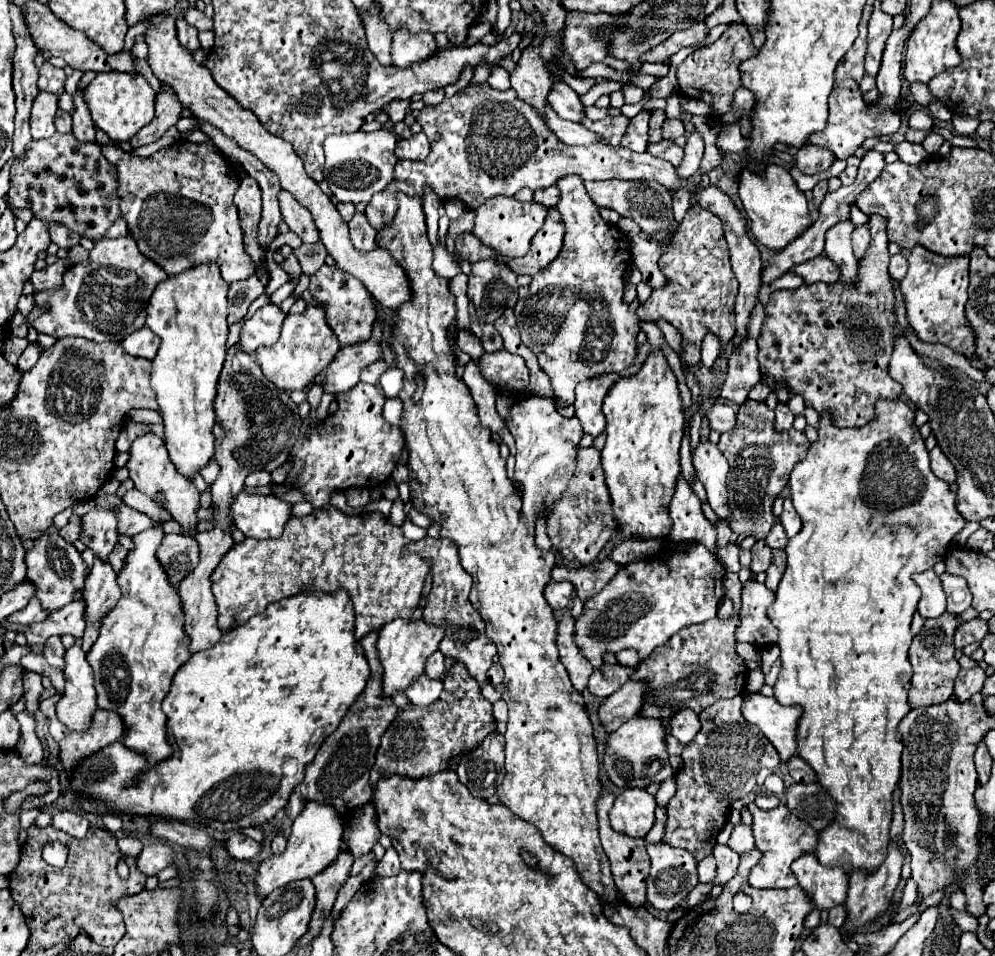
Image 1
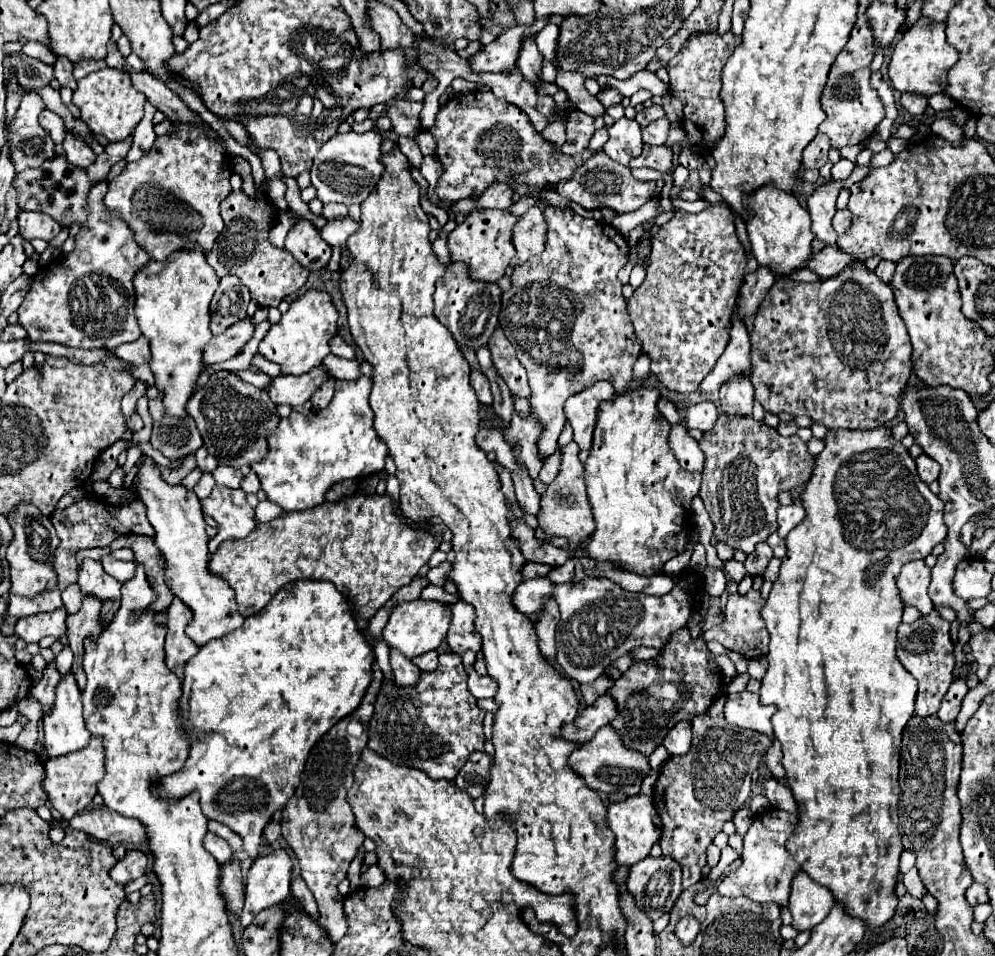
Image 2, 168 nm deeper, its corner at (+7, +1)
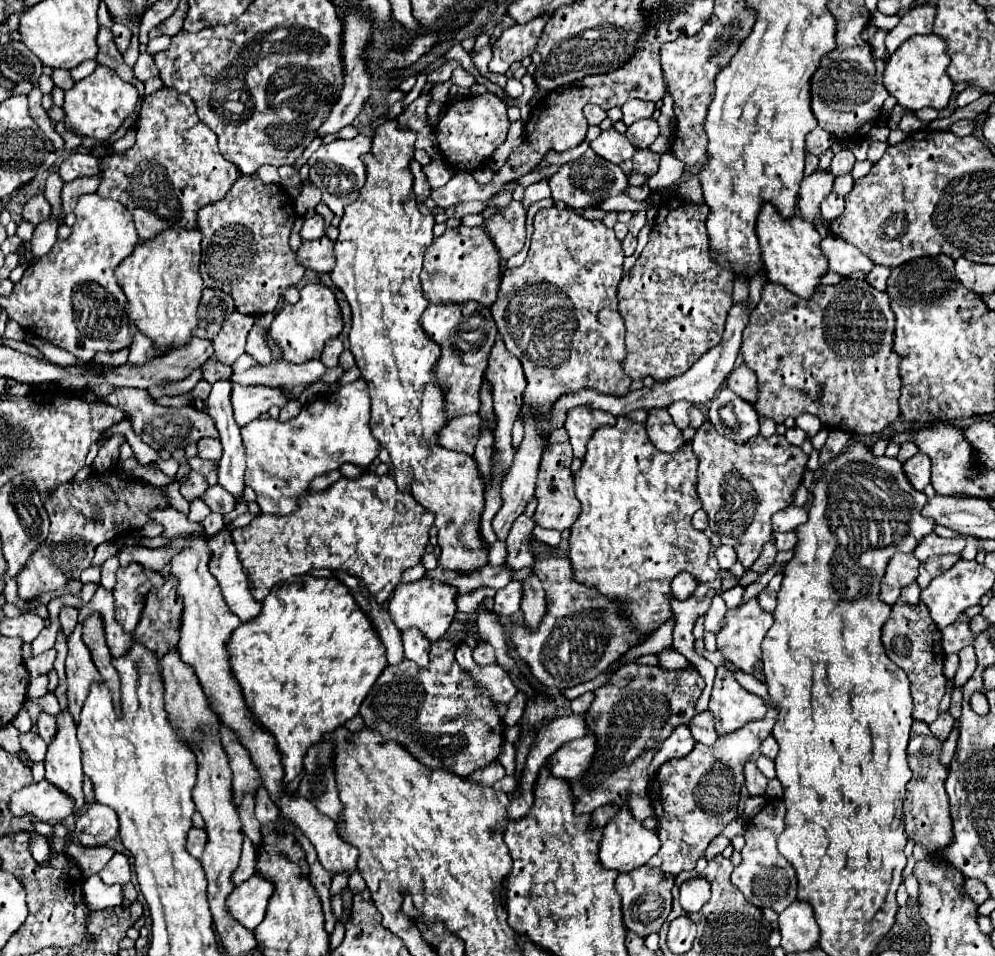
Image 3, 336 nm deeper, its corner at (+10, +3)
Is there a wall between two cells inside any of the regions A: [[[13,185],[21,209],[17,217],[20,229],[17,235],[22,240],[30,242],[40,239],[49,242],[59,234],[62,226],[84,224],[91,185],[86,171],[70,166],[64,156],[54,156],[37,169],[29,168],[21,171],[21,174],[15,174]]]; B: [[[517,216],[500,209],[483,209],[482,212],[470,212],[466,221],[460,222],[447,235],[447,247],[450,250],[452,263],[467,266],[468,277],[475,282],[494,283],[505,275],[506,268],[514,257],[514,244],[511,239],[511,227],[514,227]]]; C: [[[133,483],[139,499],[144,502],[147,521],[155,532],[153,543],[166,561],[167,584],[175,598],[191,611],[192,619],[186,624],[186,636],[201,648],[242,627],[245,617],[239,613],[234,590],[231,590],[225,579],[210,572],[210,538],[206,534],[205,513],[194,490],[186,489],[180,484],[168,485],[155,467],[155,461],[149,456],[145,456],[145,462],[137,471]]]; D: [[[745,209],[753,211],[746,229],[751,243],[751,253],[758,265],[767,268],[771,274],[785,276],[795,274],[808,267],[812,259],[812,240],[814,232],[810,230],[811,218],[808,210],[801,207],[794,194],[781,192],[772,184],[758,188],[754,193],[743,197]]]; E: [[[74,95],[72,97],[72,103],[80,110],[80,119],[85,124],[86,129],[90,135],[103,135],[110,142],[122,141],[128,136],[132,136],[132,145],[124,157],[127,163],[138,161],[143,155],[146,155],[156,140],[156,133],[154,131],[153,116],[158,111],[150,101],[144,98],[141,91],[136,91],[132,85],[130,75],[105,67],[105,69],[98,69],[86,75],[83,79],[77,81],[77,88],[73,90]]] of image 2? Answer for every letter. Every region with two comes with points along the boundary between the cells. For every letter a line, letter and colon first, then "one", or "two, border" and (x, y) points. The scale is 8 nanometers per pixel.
A: two, border (21, 210), (45, 212), (61, 226)
B: one
C: one
D: one
E: two, border (146, 100), (143, 103), (143, 115), (131, 135)

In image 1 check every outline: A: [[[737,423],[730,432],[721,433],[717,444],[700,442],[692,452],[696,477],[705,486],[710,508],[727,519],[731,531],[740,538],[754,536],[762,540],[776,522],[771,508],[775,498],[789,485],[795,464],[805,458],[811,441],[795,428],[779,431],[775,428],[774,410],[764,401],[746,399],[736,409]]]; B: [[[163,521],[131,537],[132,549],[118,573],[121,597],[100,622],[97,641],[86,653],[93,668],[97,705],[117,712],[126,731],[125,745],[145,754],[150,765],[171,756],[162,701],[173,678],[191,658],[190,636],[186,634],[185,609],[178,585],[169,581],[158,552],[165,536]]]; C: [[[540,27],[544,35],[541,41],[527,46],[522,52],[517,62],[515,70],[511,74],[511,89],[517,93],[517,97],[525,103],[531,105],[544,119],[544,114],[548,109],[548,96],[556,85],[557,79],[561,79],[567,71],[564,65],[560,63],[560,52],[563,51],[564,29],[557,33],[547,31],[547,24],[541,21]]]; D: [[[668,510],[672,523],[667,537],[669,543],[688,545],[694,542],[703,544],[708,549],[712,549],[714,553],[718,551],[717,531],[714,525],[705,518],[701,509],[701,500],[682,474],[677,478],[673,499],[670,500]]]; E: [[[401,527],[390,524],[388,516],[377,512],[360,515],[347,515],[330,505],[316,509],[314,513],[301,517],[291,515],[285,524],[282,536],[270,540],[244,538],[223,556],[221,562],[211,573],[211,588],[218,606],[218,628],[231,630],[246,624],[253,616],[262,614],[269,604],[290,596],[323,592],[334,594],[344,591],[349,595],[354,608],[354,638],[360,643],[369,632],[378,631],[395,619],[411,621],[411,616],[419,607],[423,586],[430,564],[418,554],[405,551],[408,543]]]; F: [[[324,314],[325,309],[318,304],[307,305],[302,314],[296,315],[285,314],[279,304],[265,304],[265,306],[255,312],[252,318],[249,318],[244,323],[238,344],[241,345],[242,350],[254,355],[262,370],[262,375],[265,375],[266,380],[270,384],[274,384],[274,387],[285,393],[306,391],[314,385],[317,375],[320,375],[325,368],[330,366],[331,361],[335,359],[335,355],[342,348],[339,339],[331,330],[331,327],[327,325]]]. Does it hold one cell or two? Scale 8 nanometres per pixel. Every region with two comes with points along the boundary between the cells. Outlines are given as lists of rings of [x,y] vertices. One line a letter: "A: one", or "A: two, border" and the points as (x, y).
A: two, border (717, 444), (716, 446), (729, 468), (725, 483), (730, 494), (732, 515), (727, 519)
B: one
C: one
D: one
E: one
F: two, border (288, 314), (282, 322), (280, 335), (276, 342), (271, 346), (260, 346), (252, 353)

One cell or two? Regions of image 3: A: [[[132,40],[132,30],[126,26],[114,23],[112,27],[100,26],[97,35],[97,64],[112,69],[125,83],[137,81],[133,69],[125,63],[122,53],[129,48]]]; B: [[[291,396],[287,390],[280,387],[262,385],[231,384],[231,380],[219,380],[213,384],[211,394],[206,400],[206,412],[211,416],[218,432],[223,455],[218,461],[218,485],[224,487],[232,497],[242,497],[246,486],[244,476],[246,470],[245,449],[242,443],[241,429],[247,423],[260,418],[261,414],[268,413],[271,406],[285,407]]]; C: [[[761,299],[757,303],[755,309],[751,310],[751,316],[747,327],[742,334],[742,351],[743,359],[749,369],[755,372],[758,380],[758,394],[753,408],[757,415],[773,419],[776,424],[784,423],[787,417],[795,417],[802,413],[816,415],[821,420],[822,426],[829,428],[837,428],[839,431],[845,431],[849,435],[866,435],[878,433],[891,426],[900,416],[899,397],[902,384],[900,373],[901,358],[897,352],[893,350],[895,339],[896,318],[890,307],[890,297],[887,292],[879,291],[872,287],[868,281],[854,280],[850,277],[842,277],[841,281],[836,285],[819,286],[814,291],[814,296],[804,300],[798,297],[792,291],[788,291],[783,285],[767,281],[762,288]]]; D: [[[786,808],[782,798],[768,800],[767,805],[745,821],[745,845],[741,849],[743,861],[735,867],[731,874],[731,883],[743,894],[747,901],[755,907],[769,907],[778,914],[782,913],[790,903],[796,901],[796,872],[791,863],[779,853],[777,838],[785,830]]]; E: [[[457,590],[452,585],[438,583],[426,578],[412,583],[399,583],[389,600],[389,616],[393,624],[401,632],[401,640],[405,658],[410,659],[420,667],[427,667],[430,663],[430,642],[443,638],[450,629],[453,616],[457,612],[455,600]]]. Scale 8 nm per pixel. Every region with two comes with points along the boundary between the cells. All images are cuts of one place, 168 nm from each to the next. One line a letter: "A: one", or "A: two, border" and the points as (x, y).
A: two, border (110, 28), (114, 45), (121, 54)
B: two, border (232, 384), (229, 394), (230, 403), (234, 420), (240, 426)
C: one
D: one
E: two, border (401, 632), (406, 628), (413, 627), (430, 641)

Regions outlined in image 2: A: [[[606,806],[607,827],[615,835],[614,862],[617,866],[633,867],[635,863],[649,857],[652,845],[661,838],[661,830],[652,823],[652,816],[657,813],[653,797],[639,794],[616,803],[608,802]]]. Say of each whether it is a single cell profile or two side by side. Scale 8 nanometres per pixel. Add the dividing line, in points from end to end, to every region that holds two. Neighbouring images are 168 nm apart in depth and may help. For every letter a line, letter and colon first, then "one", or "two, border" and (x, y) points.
A: one

